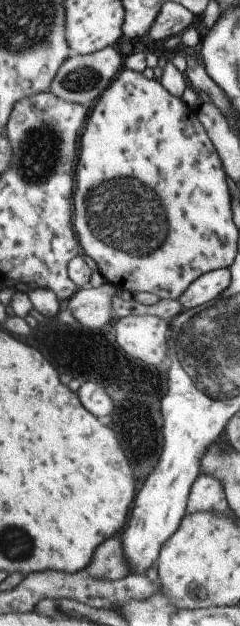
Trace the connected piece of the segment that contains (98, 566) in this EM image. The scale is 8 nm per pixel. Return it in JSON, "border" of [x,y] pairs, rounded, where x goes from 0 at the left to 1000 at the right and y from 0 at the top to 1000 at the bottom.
{"border":[[[475,859],[425,864],[346,914],[396,925],[463,928],[538,919],[533,901],[508,895],[500,864]]]}

